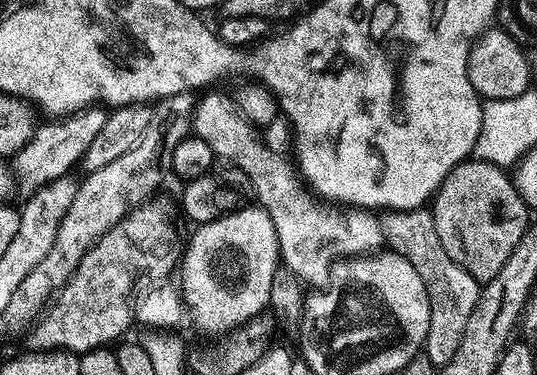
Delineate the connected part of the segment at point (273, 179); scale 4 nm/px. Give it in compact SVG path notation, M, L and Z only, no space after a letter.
M219 91L209 92L200 103L198 100L194 108L194 123L194 134L203 139L209 149L213 149L215 156L220 160L228 159L237 170L247 174L252 189L259 194L258 206L267 211L273 221L282 266L293 269L304 284L326 284L327 272L332 264L344 257L371 253L384 246L380 216L374 210L336 205L316 198L300 172L298 175L291 168L289 158L266 147L255 124L244 117L232 96L230 99Z

